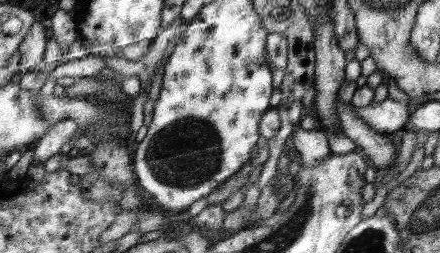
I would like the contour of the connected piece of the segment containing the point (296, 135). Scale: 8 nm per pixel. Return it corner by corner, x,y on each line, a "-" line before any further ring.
298,127
290,137
293,148
301,156
301,166
312,166
327,159
331,155
328,137
322,129
304,130

